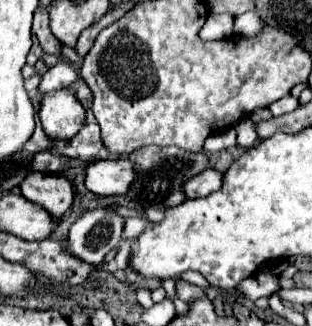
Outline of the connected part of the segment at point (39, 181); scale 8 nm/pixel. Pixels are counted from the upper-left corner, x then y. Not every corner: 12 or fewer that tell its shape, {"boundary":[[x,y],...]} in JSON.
{"boundary":[[31,173],[21,195],[57,223],[73,205],[69,175]]}

